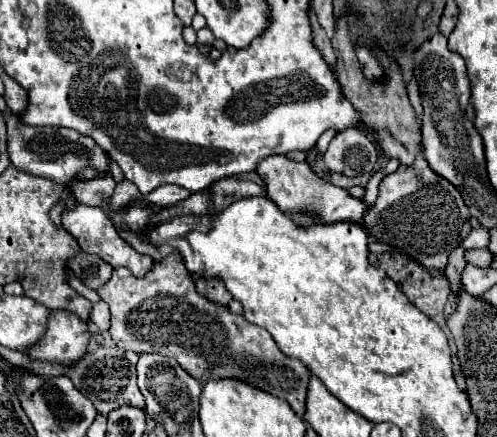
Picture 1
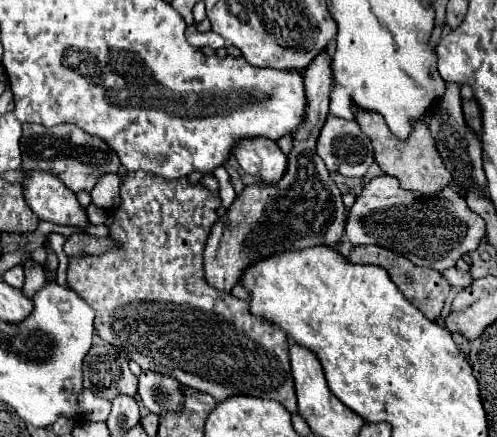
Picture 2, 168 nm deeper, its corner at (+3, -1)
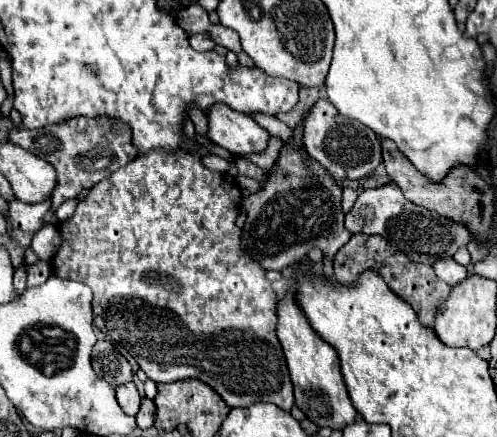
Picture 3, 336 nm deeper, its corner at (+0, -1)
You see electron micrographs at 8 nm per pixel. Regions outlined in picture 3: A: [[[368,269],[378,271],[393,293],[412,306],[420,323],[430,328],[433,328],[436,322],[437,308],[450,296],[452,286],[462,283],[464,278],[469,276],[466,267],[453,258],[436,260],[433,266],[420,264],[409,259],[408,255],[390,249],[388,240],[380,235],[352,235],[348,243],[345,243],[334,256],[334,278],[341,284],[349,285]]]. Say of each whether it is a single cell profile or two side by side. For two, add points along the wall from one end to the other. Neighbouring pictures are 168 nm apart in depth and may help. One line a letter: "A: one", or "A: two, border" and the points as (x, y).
A: two, border (433, 266), (435, 274), (451, 286)

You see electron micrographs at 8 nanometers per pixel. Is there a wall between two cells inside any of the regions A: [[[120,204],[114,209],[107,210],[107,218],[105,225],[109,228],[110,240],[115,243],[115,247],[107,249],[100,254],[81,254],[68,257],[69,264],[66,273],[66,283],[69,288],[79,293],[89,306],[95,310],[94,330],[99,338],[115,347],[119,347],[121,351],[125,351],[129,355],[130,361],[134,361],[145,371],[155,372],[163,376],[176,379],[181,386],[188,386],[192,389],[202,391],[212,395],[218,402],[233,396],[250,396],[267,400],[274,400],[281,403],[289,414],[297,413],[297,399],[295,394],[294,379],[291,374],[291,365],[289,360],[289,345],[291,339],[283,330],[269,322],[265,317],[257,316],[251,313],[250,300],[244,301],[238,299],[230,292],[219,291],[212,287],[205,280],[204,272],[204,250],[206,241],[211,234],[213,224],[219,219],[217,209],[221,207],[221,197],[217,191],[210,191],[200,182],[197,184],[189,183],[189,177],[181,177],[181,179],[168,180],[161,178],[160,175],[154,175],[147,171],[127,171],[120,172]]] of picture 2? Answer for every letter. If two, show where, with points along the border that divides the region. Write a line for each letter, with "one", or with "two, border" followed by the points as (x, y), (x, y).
A: one

